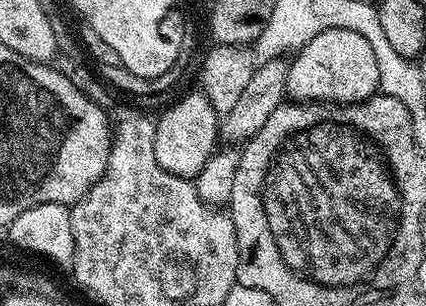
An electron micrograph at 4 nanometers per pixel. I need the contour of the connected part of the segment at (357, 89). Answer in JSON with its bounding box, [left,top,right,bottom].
[285,31,380,105]

